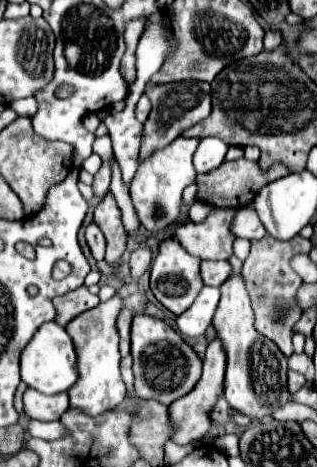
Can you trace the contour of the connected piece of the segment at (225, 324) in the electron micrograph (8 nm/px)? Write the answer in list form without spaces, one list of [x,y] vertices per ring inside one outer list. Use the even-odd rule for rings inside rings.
[[[230,275],[226,283],[220,285],[220,293],[222,297],[214,315],[214,327],[218,337],[224,341],[228,355],[224,397],[234,411],[258,421],[270,415],[278,403],[290,401],[290,393],[286,389],[286,357],[274,341],[266,339],[254,329],[254,313],[242,275]]]

